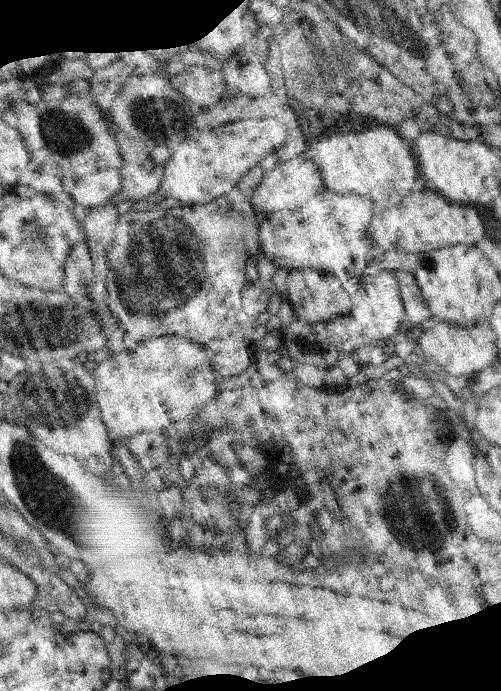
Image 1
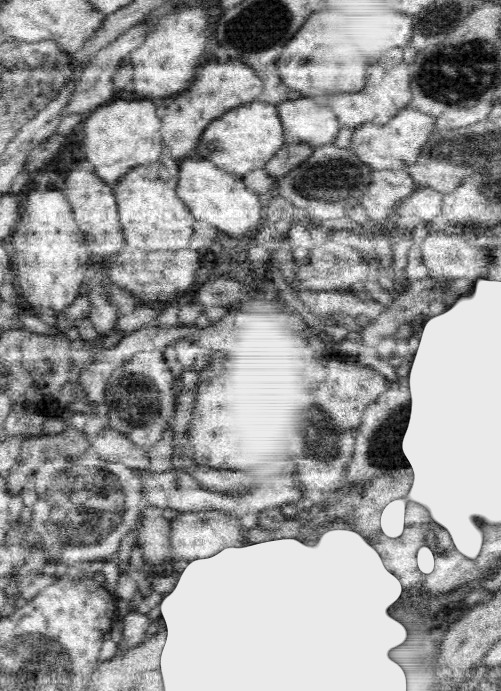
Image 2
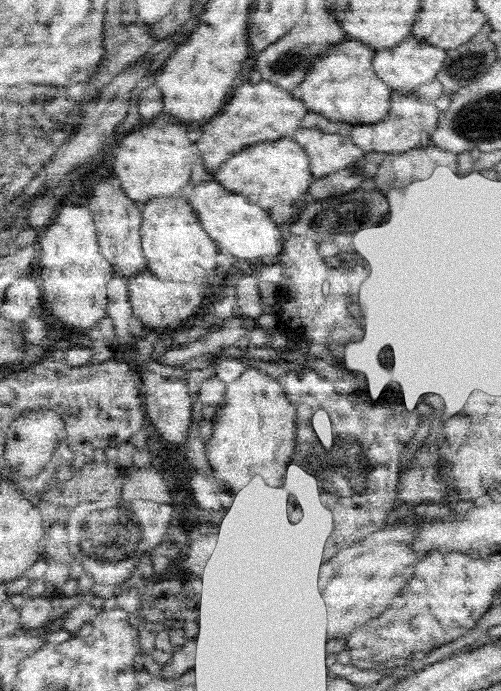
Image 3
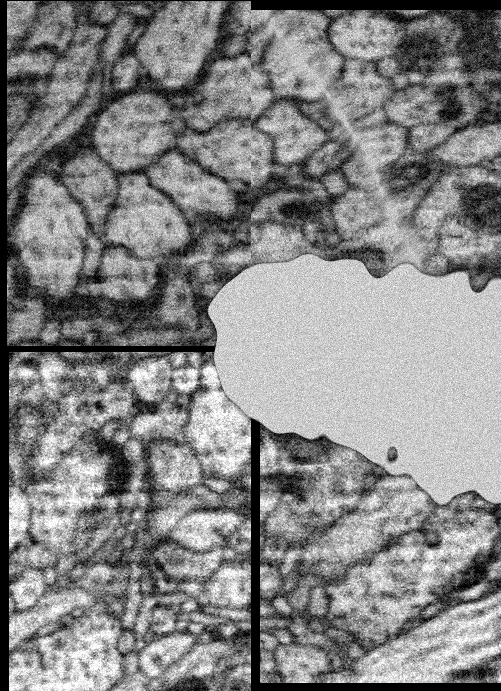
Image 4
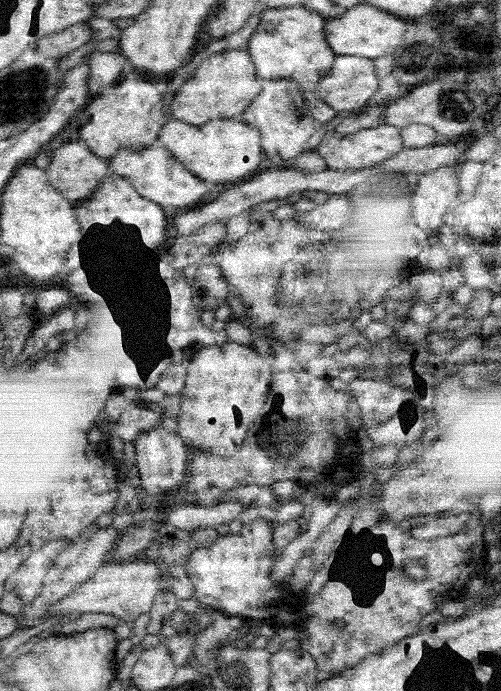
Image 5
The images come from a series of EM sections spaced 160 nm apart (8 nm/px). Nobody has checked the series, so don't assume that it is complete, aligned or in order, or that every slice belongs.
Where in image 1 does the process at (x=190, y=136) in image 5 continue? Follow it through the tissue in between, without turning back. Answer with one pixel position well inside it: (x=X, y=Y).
(x=458, y=286)

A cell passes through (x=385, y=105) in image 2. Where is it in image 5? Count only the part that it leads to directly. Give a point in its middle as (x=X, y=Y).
(x=353, y=82)

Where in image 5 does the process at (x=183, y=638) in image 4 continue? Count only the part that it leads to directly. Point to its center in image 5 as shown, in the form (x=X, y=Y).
(x=154, y=670)

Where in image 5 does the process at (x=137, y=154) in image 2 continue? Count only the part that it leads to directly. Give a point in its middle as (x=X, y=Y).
(x=128, y=118)

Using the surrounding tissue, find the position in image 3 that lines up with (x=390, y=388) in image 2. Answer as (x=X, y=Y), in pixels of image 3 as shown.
(x=419, y=421)

